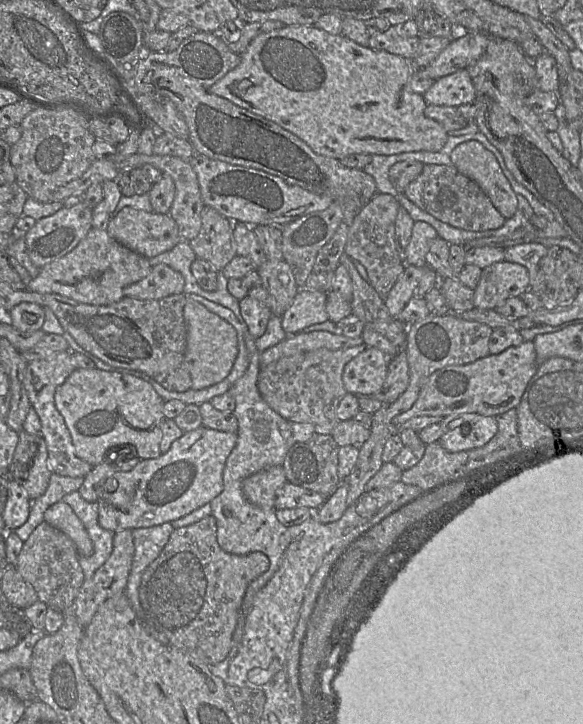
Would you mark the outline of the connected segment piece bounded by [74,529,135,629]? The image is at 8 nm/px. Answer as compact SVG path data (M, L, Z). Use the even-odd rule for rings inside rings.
M124 529L114 533L113 550L107 561L88 579L85 579L74 600L74 614L84 629L107 599L125 592L135 552L132 530Z

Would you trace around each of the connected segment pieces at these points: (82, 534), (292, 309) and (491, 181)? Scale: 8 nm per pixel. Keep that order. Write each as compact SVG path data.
M57 502L44 512L44 522L60 530L75 544L78 556L89 557L93 554L93 543L80 519L70 506Z
M299 289L291 306L282 315L282 328L289 335L296 335L304 328L328 320L327 292Z
M471 140L456 146L451 152L451 162L461 174L479 185L506 219L515 214L517 194L503 174L495 155L480 142Z

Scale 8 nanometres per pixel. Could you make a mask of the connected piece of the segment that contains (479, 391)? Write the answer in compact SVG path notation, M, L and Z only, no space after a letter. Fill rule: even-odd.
M532 340L508 347L498 354L489 354L469 364L445 366L427 378L413 406L392 420L392 429L416 416L446 417L462 413L477 413L483 416L502 414L518 406L538 367L539 361Z

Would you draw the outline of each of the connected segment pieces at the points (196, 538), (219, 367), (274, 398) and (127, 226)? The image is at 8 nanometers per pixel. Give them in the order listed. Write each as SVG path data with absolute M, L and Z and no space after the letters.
M209 515L194 524L174 529L159 556L143 572L139 587L139 620L146 631L164 645L181 650L193 658L199 659L208 666L220 663L227 658L231 650L233 633L236 629L238 614L245 592L252 581L268 570L269 565L270 562L268 557L262 552L252 552L247 555L235 555L225 552L217 542L217 525L216 520L212 515Z
M186 296L183 316L187 328L185 362L191 377L191 389L201 390L221 382L229 374L238 353L237 333L226 320L188 296Z
M364 343L350 348L314 351L283 357L261 367L257 379L257 389L262 399L281 417L292 423L310 423L318 434L331 434L340 421L337 408L347 390L342 381L344 366L362 352Z
M129 206L111 217L107 232L123 246L148 259L171 250L182 240L179 228L169 213L146 212Z

